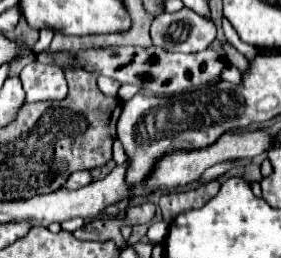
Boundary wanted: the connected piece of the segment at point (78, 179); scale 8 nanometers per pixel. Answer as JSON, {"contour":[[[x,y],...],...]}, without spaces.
{"contour":[[[77,171],[77,173],[71,173],[71,175],[69,175],[69,179],[65,181],[63,189],[81,189],[81,187],[85,187],[87,183],[91,183],[89,171]]]}

